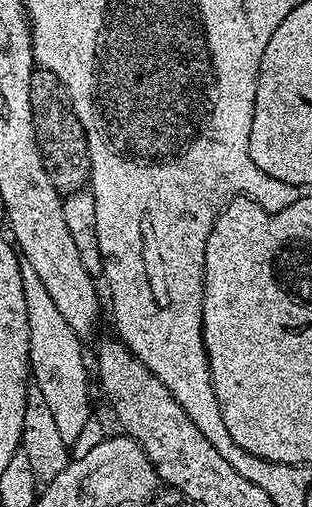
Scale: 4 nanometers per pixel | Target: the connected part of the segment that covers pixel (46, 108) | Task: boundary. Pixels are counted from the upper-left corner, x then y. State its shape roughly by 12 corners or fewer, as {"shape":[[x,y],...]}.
{"shape":[[34,68],[37,147],[60,194],[88,184],[87,131],[67,89]]}

